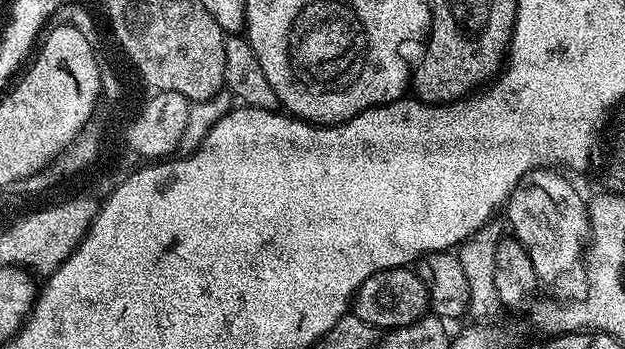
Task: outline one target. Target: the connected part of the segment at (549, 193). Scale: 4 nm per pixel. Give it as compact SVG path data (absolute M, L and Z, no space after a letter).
M555 168L545 170L531 170L513 188L513 192L507 197L505 215L507 222L511 225L510 233L525 248L529 260L533 262L536 279L540 283L555 282L562 274L567 274L575 265L580 265L585 251L589 246L591 236L591 216L588 203L583 202L581 195L575 191L575 186L570 182L566 173Z

